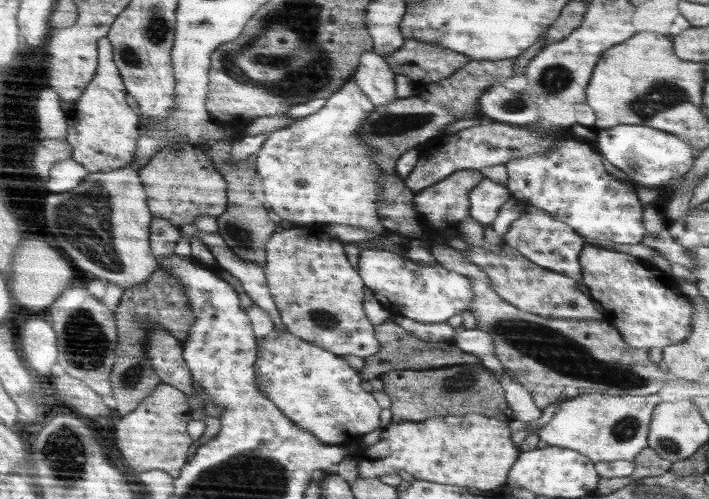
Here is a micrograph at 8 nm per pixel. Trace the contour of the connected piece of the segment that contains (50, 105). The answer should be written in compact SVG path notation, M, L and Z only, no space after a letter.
M42 88L36 102L38 122L40 122L40 140L44 138L67 138L66 113L62 111L59 96L54 88Z

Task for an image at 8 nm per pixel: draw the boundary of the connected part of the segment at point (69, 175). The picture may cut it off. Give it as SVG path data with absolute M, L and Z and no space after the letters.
M72 157L56 163L46 179L46 188L52 194L72 191L89 176L88 169Z

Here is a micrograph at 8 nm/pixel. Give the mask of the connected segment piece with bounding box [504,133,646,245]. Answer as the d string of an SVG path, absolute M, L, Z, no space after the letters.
M563 133L554 135L554 140L556 140L556 147L552 147L550 153L526 155L504 164L507 173L505 188L509 194L523 204L544 210L556 220L568 224L580 234L580 237L608 240L616 244L640 244L646 235L646 230L642 221L643 205L637 196L635 186L616 179L604 169L602 155L596 150L594 143L570 138L570 134Z

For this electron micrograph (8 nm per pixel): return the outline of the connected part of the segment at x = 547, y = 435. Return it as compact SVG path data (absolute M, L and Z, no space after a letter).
M608 394L580 395L562 403L556 402L541 410L542 428L536 432L538 438L550 446L576 449L593 463L634 461L648 447L648 430L656 405L661 402L657 394L650 396L608 396Z

